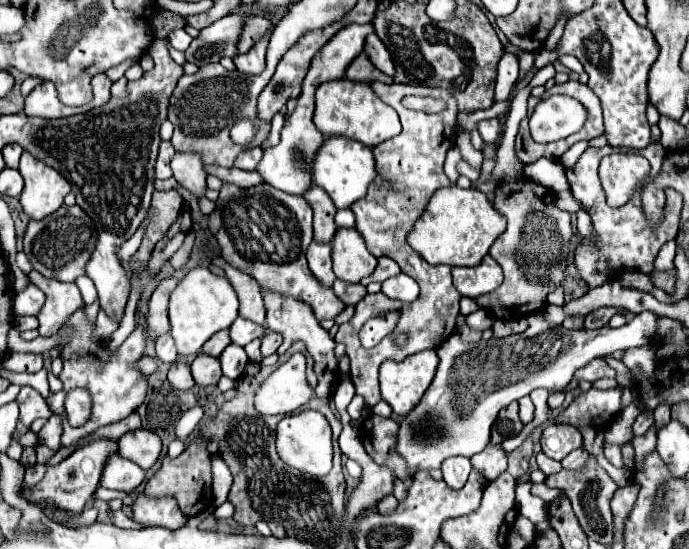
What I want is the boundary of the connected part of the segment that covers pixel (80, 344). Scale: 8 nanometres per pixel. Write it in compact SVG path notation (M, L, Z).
M78 310L70 316L70 320L66 322L66 326L72 326L74 328L74 334L68 342L62 342L58 346L60 350L60 358L64 360L64 370L60 374L60 380L64 382L64 390L58 392L58 394L52 394L50 400L48 400L48 406L54 414L64 414L64 400L66 400L66 394L72 390L72 388L86 388L92 396L92 418L80 426L80 428L72 428L66 418L64 418L64 434L62 434L62 446L72 446L74 442L82 440L84 436L92 434L96 428L100 426L108 426L112 422L120 422L122 418L126 418L130 412L134 412L144 396L146 396L146 388L148 388L148 382L146 382L146 376L140 374L138 370L132 368L132 362L142 358L144 354L144 346L146 346L146 328L136 324L136 330L128 336L128 340L120 346L120 350L116 352L110 352L108 348L102 346L102 342L94 342L90 338L92 330L94 330L94 324L90 324L86 318L84 318L84 310Z

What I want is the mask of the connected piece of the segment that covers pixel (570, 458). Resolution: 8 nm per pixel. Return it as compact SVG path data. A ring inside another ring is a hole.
M578 448L574 452L570 452L564 460L562 460L562 466L568 468L568 470L580 470L588 460L588 452L584 448Z

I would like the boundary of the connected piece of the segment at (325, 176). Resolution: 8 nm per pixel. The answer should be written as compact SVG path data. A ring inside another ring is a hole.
M326 138L318 150L312 166L312 180L324 188L336 208L350 208L356 200L362 200L368 192L370 182L376 178L376 162L372 148L350 140L350 138Z

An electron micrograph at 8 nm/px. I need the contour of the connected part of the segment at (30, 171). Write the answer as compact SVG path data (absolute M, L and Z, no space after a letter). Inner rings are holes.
M24 152L18 170L24 178L20 204L30 218L46 218L64 204L64 198L70 192L70 184L54 168Z

